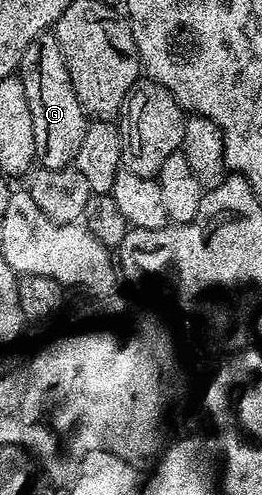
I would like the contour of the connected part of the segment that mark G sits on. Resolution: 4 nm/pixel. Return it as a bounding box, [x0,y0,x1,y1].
[20,32,88,168]

